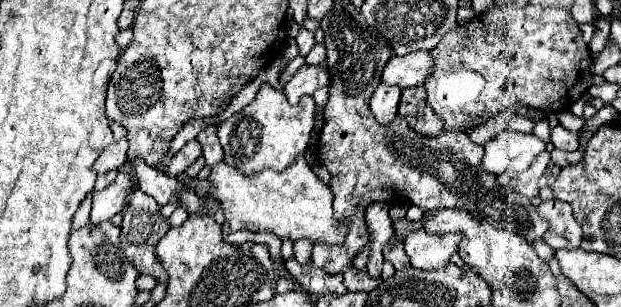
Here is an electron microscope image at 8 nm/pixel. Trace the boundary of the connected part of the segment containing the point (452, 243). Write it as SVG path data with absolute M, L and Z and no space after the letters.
M422 227L418 231L410 231L404 237L404 249L410 257L410 265L416 269L442 269L450 263L450 255L458 251L462 235L432 235Z

